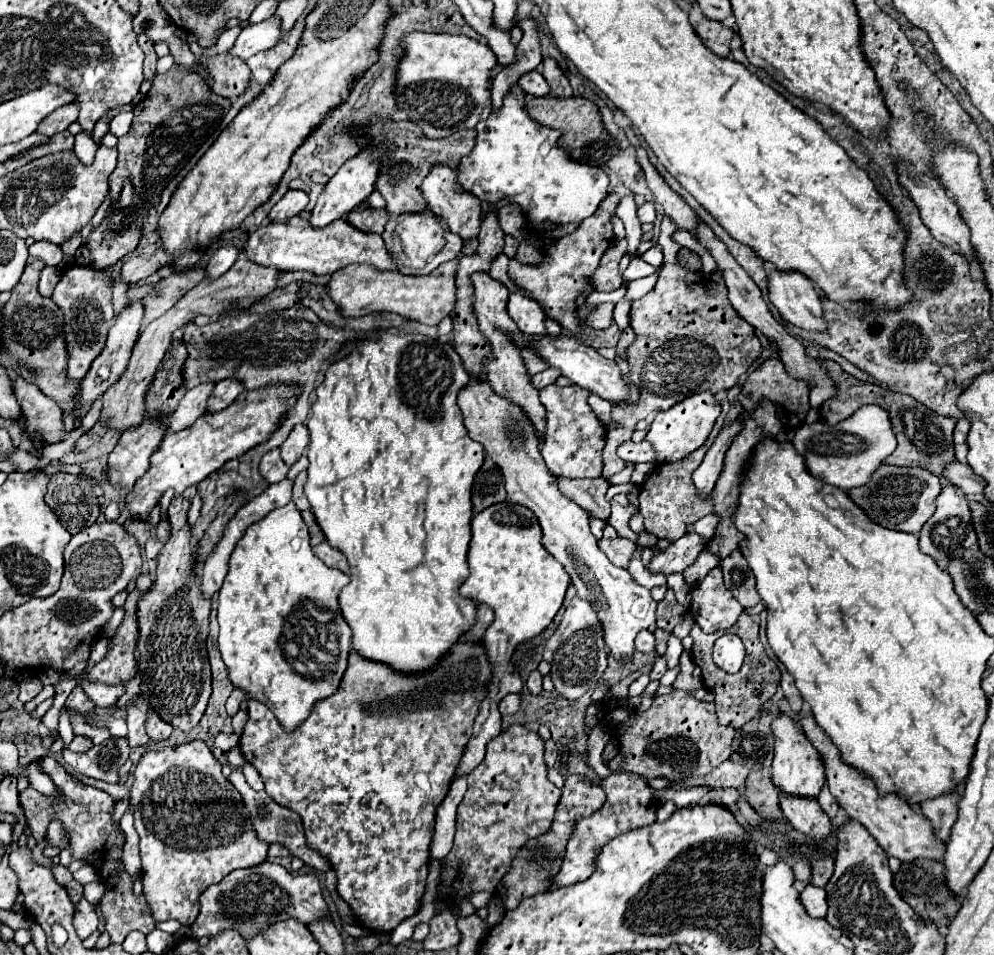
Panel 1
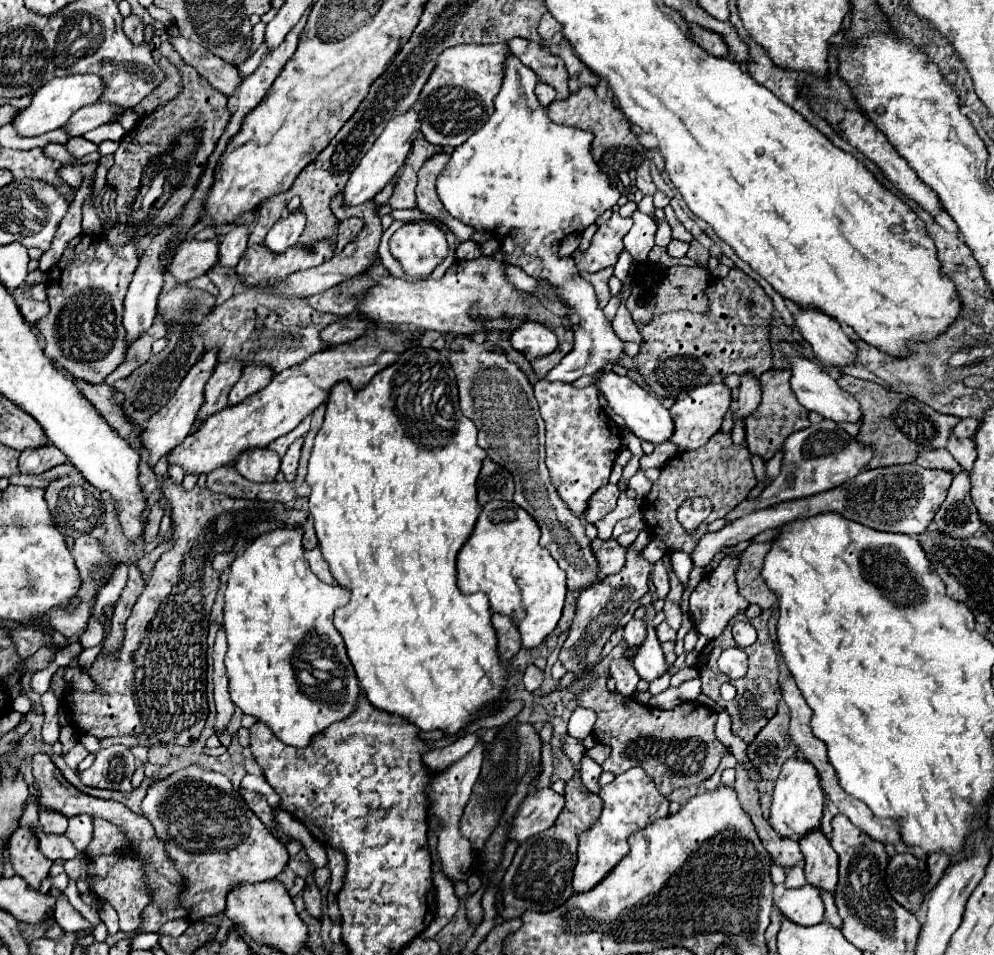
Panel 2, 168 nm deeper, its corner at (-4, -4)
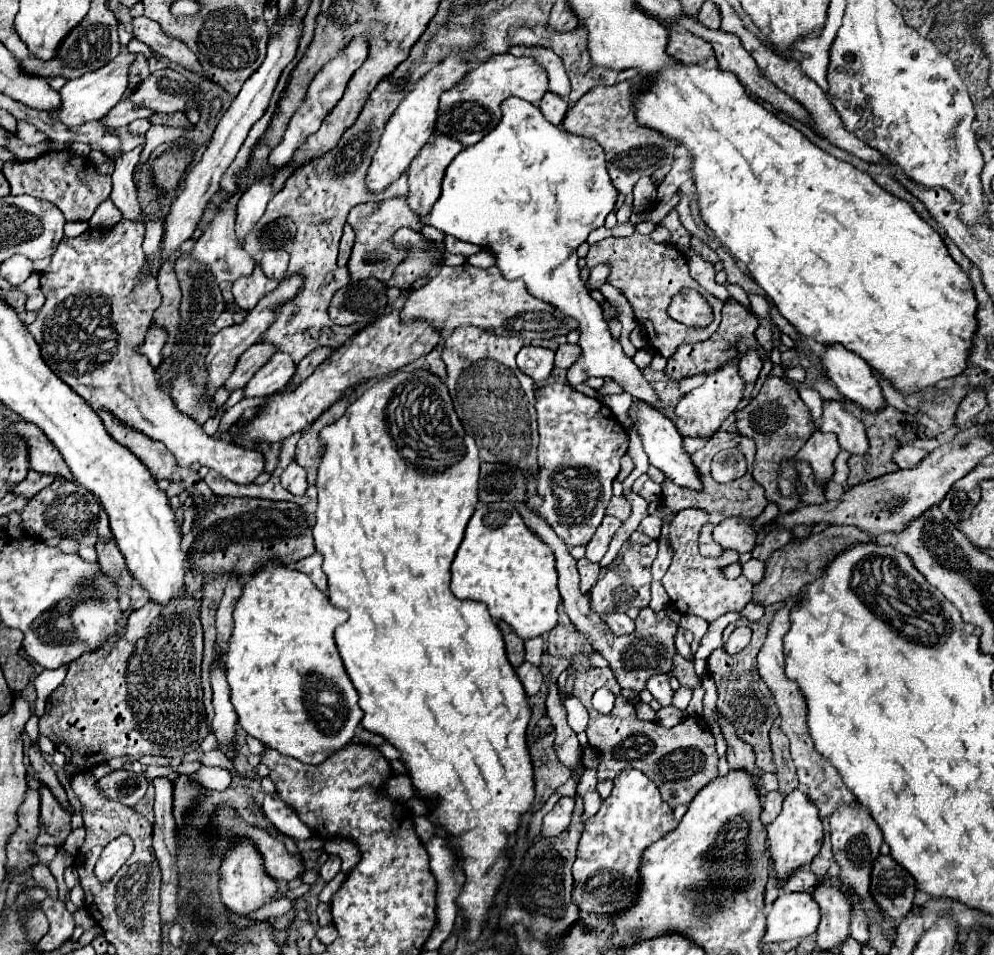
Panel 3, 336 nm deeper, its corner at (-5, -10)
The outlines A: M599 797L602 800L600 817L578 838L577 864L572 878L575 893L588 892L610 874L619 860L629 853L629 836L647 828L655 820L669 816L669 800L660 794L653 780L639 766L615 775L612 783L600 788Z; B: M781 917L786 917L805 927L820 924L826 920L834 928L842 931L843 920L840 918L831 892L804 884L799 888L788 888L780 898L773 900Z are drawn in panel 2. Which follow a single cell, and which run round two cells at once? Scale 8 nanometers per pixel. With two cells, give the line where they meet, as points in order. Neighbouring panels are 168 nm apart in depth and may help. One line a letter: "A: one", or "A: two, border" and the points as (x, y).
A: one
B: two, border (821, 891), (820, 897), (824, 905), (825, 919)

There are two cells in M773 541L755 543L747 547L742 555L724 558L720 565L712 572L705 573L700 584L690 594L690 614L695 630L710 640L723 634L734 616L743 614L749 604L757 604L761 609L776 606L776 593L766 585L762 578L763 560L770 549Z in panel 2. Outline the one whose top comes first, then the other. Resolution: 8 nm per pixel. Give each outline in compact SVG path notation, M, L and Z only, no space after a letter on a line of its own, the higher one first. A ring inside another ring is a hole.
M773 541L755 543L747 547L740 558L740 565L736 574L736 580L740 595L749 604L757 604L761 609L776 606L776 593L766 585L762 578L763 560L770 549Z
M737 555L724 558L720 565L712 572L705 573L700 584L690 594L690 614L695 630L710 640L718 638L723 634L734 616L743 614L749 603L739 593L736 574L740 565Z

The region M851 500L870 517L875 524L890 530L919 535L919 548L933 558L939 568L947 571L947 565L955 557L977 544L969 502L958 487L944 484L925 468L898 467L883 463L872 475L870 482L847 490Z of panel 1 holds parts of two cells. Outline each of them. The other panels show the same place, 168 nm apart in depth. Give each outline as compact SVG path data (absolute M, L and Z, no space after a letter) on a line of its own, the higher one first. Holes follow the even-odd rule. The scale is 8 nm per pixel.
M883 463L872 475L870 482L847 490L851 500L870 517L875 524L890 530L919 535L936 508L936 499L942 493L944 483L925 468L898 467Z
M944 484L942 493L936 499L936 508L919 532L919 548L923 554L933 558L939 568L947 571L947 565L955 557L963 557L963 552L973 544L977 544L969 502L958 487Z

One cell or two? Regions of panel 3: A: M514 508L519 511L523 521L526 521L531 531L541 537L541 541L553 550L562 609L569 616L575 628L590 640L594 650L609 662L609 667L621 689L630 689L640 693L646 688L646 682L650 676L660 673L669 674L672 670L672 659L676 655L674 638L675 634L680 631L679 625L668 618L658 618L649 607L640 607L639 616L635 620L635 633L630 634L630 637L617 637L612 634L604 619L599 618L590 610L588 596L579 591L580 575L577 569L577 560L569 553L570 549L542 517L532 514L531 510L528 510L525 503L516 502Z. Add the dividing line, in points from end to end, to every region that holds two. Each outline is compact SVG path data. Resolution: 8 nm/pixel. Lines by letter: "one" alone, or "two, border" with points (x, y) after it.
A: one

